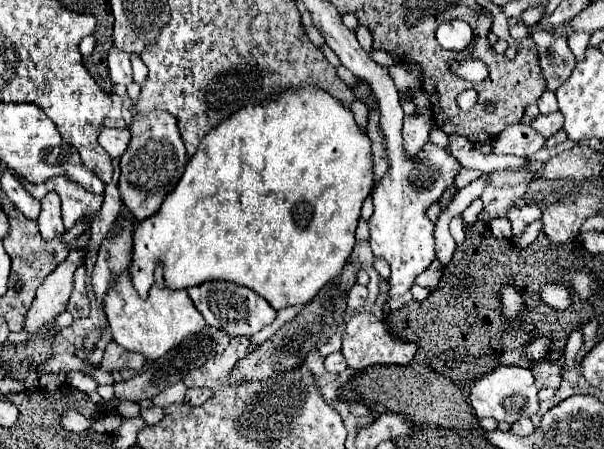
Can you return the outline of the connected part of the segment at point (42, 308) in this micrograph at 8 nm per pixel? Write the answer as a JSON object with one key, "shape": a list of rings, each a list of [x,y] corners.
{"shape":[[[83,249],[71,251],[69,257],[63,263],[59,263],[59,267],[49,277],[45,277],[27,313],[25,331],[37,331],[45,323],[51,323],[61,311],[65,311],[65,305],[73,287],[73,273],[77,265],[85,261],[85,255],[87,253]]]}

